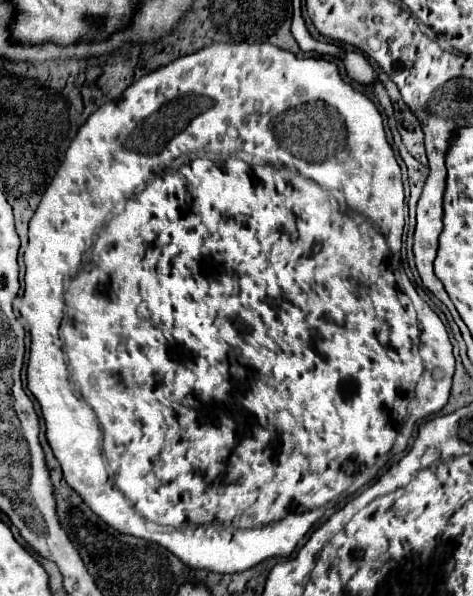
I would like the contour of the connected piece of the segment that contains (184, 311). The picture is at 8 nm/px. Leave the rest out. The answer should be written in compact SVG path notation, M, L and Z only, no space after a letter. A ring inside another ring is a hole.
M259 42L259 44L211 44L203 50L197 50L193 54L187 54L183 58L177 58L171 64L165 64L163 68L157 68L155 72L143 76L143 80L137 80L135 84L131 84L131 88L127 88L121 98L103 104L101 108L97 108L89 118L87 124L83 124L83 128L79 128L77 136L71 142L71 148L65 152L63 164L57 168L55 178L51 180L47 192L41 198L41 204L35 212L35 216L29 222L29 244L27 250L23 254L23 262L25 262L25 292L23 298L19 300L19 312L21 316L27 320L29 324L29 332L31 332L31 358L29 358L29 366L27 366L27 388L31 390L31 394L37 398L37 402L41 404L41 412L45 414L45 426L47 426L47 442L55 454L55 458L59 460L61 468L63 468L63 476L67 480L67 484L71 484L71 488L75 492L79 492L79 496L83 498L83 502L111 528L115 528L121 534L129 534L135 538L143 538L149 542L155 542L163 548L167 548L171 554L175 554L185 566L195 568L195 570L209 570L209 572L219 572L219 574L235 574L235 572L243 572L253 568L255 564L273 558L273 556L289 556L295 546L299 544L299 540L313 528L313 524L319 520L321 512L313 510L319 508L327 502L331 502L333 498L343 498L343 496L351 496L355 494L361 486L365 486L367 482L371 482L377 472L385 466L385 464L394 457L394 455L402 453L411 443L413 434L413 424L417 420L422 420L437 414L449 400L449 392L451 392L451 382L453 382L453 372L455 372L455 356L453 356L453 344L449 340L447 328L445 324L439 320L439 316L421 300L415 287L412 285L407 274L403 270L398 270L397 283L394 271L401 266L401 259L398 258L402 248L403 228L405 226L405 195L402 182L401 169L393 156L391 146L387 144L385 138L385 130L383 130L383 118L379 114L379 110L375 108L375 104L361 92L353 90L350 82L346 82L339 76L339 70L333 62L323 60L323 58L297 58L295 54L281 50L269 42ZM227 124L235 126L239 136L237 140L231 140L227 136ZM195 150L211 150L211 152L229 152L229 150L245 150L251 156L263 158L267 162L273 164L261 164L261 166L251 166L239 158L217 158L217 160L209 160L209 158L195 158L187 164L173 171L173 160L179 158L181 154L189 154Z

